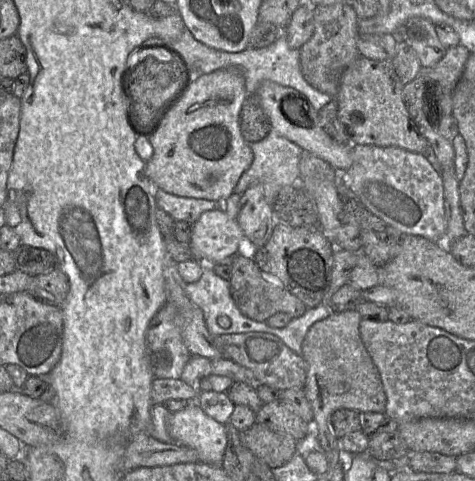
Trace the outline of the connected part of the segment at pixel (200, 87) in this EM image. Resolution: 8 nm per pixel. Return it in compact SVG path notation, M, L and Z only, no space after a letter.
M223 68L209 74L195 75L186 94L149 139L153 155L145 164L145 174L155 187L179 197L215 201L226 199L233 193L241 175L253 162L253 152L242 137L239 121L243 103L249 95L245 82L239 68Z

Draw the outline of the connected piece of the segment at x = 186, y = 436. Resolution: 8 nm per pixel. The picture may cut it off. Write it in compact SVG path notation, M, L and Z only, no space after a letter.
M196 400L168 416L168 433L172 441L197 451L198 462L221 465L227 446L227 430L208 416Z

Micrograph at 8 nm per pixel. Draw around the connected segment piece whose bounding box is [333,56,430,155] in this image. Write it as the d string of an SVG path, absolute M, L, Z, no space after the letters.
M360 56L343 71L339 91L333 99L337 100L338 118L345 126L353 144L399 147L422 155L430 151L428 141L410 119L402 95L404 86L391 61L378 61Z

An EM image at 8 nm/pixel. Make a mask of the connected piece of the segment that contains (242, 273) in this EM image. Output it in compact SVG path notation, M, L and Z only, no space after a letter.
M244 255L234 256L229 284L231 296L241 313L257 322L267 323L271 316L279 312L287 313L291 319L298 318L308 309L300 299L263 272L252 258Z

